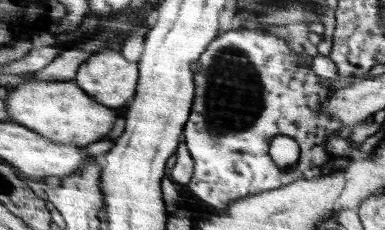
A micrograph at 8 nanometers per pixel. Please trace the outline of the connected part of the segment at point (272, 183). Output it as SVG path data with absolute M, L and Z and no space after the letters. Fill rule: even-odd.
M240 28L224 31L222 36L218 36L217 39L214 39L213 42L209 44L204 54L198 59L200 70L202 71L194 76L194 81L197 84L197 96L194 100L192 114L189 115L189 122L185 124L184 138L188 152L190 156L192 156L192 160L194 160L194 172L188 184L188 188L190 188L191 192L198 198L200 203L207 204L215 210L220 211L229 207L229 205L236 202L236 200L246 199L246 196L276 190L276 188L282 188L282 186L292 184L292 182L296 182L296 180L302 178L314 180L314 178L323 176L322 165L326 164L331 159L331 156L326 153L326 142L328 142L330 136L342 135L343 124L342 121L330 117L330 115L322 115L322 104L325 104L326 100L332 96L333 88L322 86L322 84L320 84L320 78L310 70L311 66L300 66L300 70L298 70L296 60L298 60L298 54L284 42L284 39L271 33ZM277 135L290 136L290 138L293 138L298 143L300 158L298 158L296 166L280 167L270 158L270 141Z

